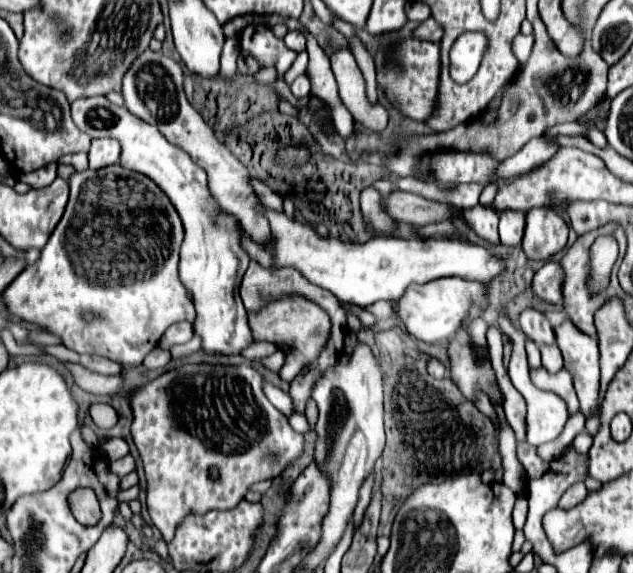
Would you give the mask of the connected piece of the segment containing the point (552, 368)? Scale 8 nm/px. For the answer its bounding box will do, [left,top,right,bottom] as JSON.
[540,347,564,373]

